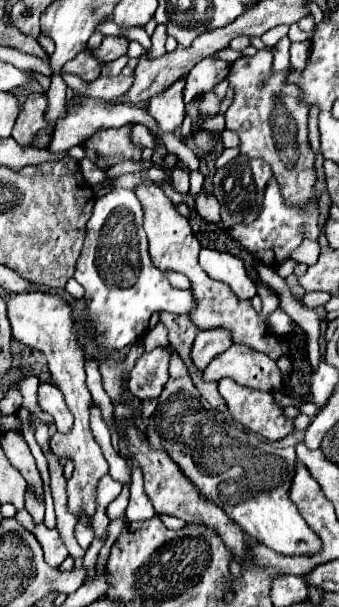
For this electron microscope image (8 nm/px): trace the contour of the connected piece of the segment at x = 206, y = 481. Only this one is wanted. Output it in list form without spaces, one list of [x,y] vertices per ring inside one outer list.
[[[176,351],[170,357],[170,379],[158,401],[158,409],[148,419],[148,425],[162,437],[168,455],[200,493],[224,509],[248,537],[282,555],[314,555],[322,549],[322,541],[310,531],[290,499],[290,483],[296,467],[294,447],[276,449],[228,423],[200,397]]]

